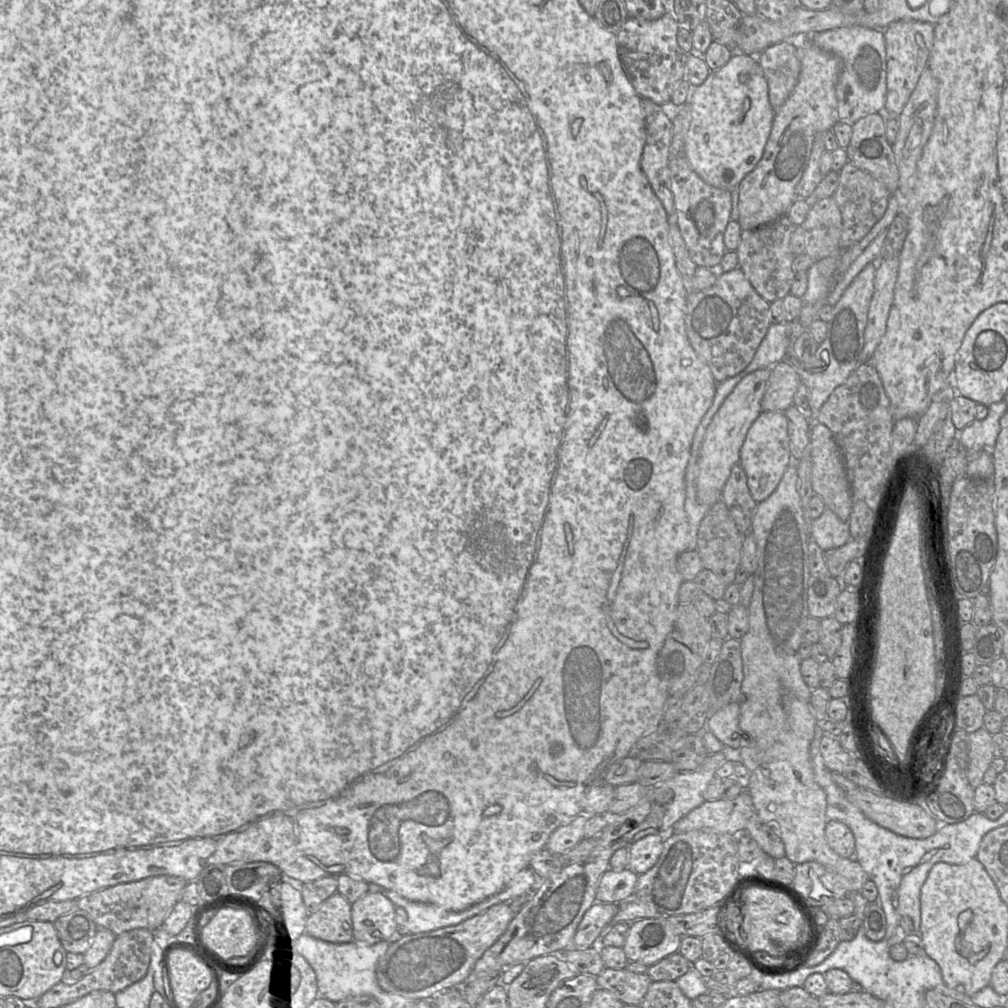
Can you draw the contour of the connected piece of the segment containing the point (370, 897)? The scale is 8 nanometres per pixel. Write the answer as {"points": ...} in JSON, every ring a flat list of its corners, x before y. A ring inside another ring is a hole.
{"points":[[368,892,351,904,353,938,362,945,373,945,393,939,397,935,395,905,383,894]]}

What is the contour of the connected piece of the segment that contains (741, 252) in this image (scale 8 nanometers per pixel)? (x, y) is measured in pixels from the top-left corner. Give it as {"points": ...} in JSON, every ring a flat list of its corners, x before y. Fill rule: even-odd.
{"points":[[787,215,754,230,742,231,741,241,735,250,739,268,749,280,756,292,769,303,783,299,790,293,795,273,792,263,795,256,790,249,790,238,796,226]]}

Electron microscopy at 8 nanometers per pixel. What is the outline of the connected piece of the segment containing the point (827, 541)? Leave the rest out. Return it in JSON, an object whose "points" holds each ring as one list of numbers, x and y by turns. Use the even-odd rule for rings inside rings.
{"points":[[828,508,812,521,811,534,823,551,839,548,851,539,848,521,840,520]]}

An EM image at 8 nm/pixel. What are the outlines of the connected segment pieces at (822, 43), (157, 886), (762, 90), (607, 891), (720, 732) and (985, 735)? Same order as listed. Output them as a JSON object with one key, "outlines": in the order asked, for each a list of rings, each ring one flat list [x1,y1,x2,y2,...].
{"outlines":[[[849,26,815,33,809,39,842,62,842,71,835,86,839,122,852,126,869,114,883,114,887,92,886,44,883,30]],[[177,876,148,877,83,895,76,900,76,905,92,917,98,928,106,928,115,936,134,929,154,931,161,928,167,915,181,900,187,882]],[[736,52,727,64,711,71,702,84,692,88,686,103,691,108,691,123,684,155,707,184,733,192,761,160,776,113,769,102,768,84,756,56]],[[628,868,621,871,608,869,600,879,597,902,620,903,634,895,638,875]],[[739,702,727,704,712,715,707,722,707,729,721,743,733,749,739,749,742,745,742,739,745,737,739,724,740,708]],[[984,727,967,736,968,767,967,776,970,784,977,788,983,783,983,776,994,757,993,735]]]}

